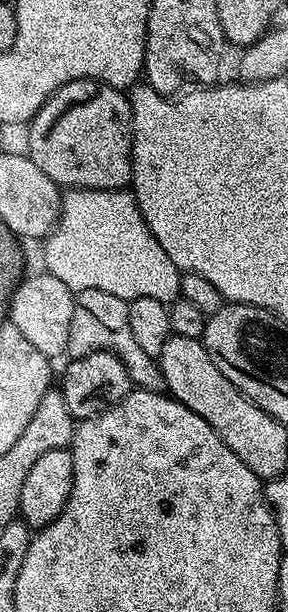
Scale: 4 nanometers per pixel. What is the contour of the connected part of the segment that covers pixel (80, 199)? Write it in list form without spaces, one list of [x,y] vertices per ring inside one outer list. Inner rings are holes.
[[[88,187],[68,190],[61,199],[59,222],[43,245],[46,274],[65,281],[72,292],[105,289],[105,293],[128,301],[153,297],[168,305],[180,298],[180,269],[169,261],[157,237],[153,237],[130,190],[102,191]]]

